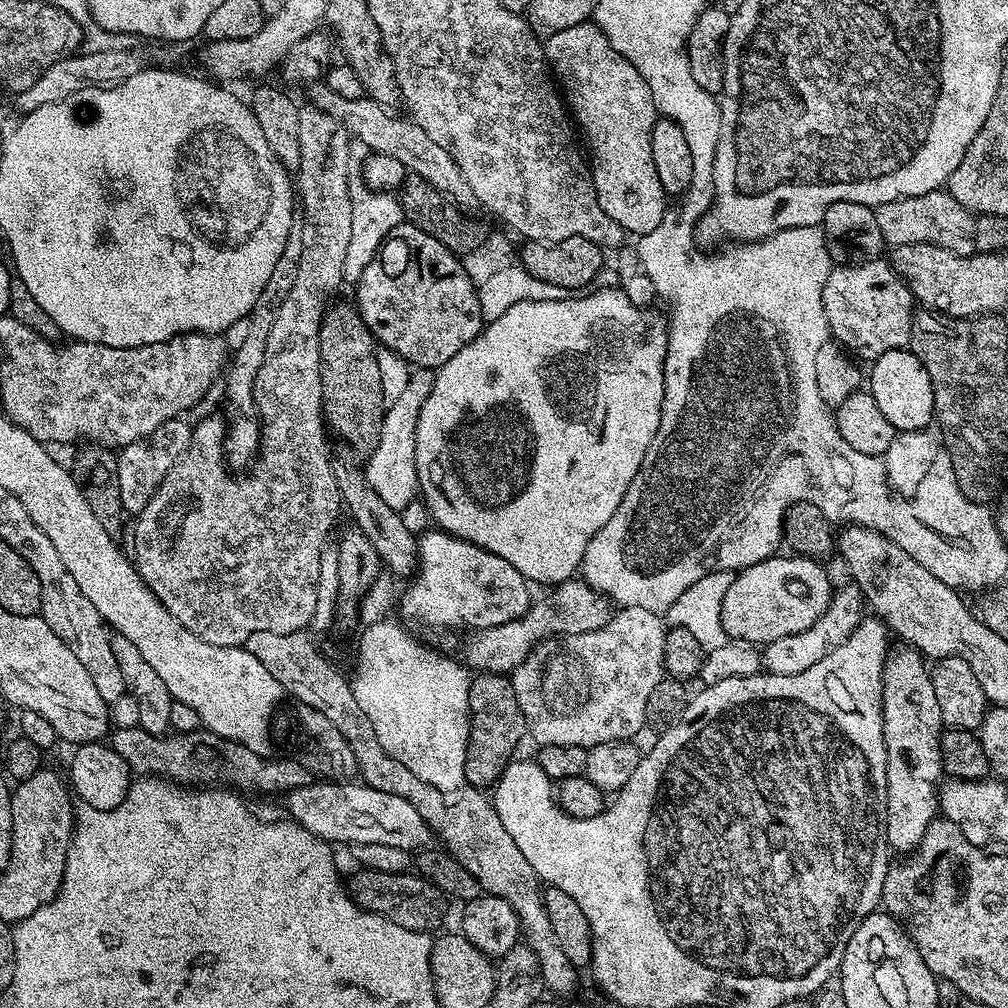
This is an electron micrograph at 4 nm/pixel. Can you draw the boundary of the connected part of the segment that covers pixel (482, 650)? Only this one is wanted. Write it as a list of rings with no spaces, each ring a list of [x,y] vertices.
[[[583,578],[564,580],[555,585],[553,592],[556,593],[549,598],[548,604],[533,603],[521,619],[511,620],[502,626],[469,631],[464,640],[463,663],[477,673],[511,674],[532,653],[532,649],[543,644],[545,640],[586,634],[590,630],[602,630],[602,626],[612,620],[612,601],[601,592],[595,592]]]

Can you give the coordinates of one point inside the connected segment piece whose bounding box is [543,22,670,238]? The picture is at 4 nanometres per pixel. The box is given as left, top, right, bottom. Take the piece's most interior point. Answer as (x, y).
(608, 100)

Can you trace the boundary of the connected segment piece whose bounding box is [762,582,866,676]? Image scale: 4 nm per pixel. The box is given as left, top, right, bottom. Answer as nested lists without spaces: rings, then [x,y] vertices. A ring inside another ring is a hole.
[[[846,582],[841,588],[839,585],[832,593],[830,606],[826,606],[822,618],[818,618],[814,626],[763,645],[763,671],[770,676],[793,676],[802,674],[802,670],[810,670],[810,666],[814,666],[814,662],[822,662],[822,658],[826,658],[830,650],[838,650],[838,646],[842,646],[842,642],[846,642],[846,638],[854,634],[854,630],[865,616],[866,601],[860,593],[859,585],[853,582]]]

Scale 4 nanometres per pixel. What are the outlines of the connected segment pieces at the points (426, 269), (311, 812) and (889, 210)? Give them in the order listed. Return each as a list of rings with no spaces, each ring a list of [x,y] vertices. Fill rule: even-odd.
[[[411,222],[397,225],[354,285],[354,303],[362,322],[385,349],[410,365],[438,370],[462,346],[474,342],[486,323],[477,281],[472,281],[464,264],[426,230]]]
[[[313,782],[302,784],[287,793],[288,812],[310,834],[327,840],[333,846],[351,846],[362,842],[383,842],[398,846],[398,850],[415,853],[433,843],[434,833],[428,823],[414,810],[406,798],[374,790],[363,782]],[[432,840],[432,841],[431,841]]]
[[[946,190],[907,196],[894,202],[878,204],[875,205],[875,210],[885,245],[933,244],[963,256],[971,256],[976,251],[974,242],[976,216],[969,212],[966,206],[959,204]]]

